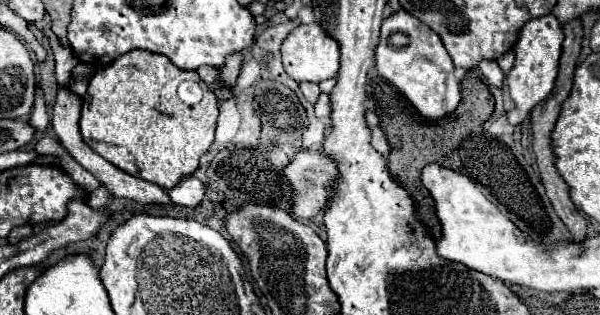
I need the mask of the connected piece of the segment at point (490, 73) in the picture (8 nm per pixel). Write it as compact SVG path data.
M483 60L483 62L479 64L479 70L481 70L481 74L489 80L489 84L501 86L503 80L505 80L505 76L503 76L503 72L501 72L501 68L499 68L499 64L497 64L495 60Z

